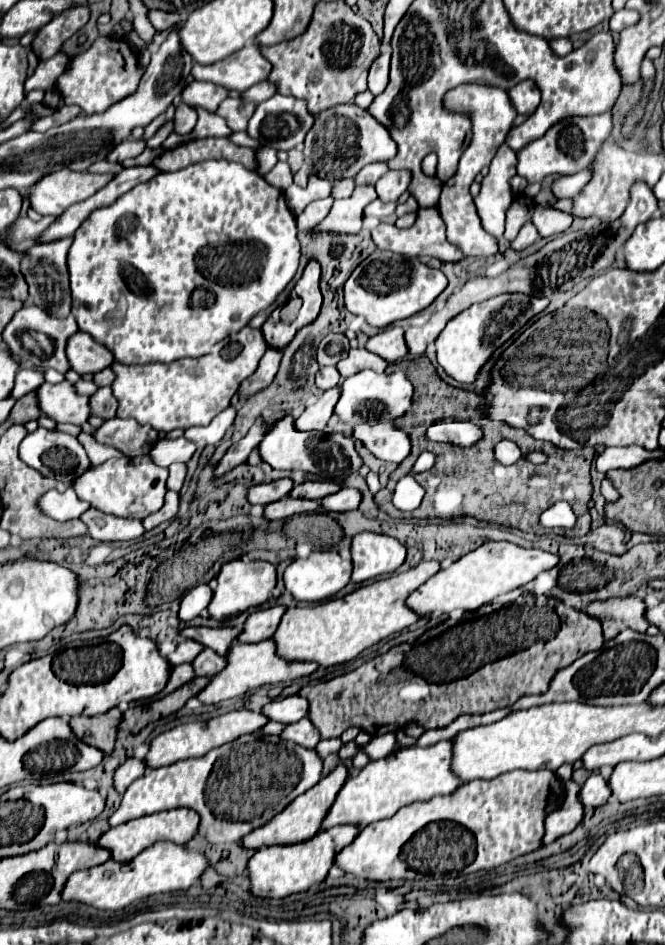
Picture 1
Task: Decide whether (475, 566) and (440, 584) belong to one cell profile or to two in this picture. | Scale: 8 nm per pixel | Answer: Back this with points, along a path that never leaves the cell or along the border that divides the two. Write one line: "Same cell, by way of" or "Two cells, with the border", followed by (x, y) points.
Same cell, by way of (458, 577)

